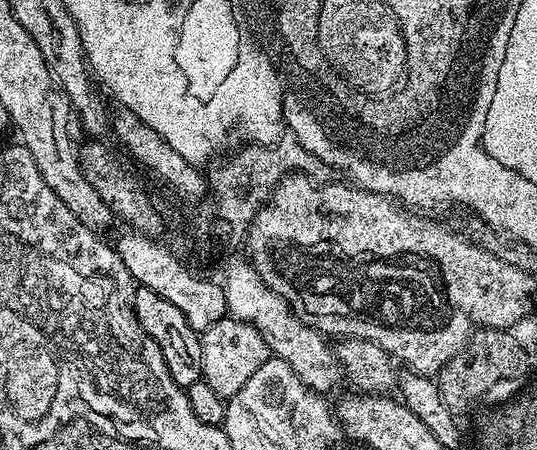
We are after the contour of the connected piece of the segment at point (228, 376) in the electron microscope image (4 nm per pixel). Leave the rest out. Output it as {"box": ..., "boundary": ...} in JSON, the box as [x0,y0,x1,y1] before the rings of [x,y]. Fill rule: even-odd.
{"box":[200,318,271,398],"boundary":[[[227,318],[208,326],[200,333],[200,366],[205,387],[210,388],[218,398],[234,396],[266,360],[271,359],[269,346],[258,330],[248,322]]]}

